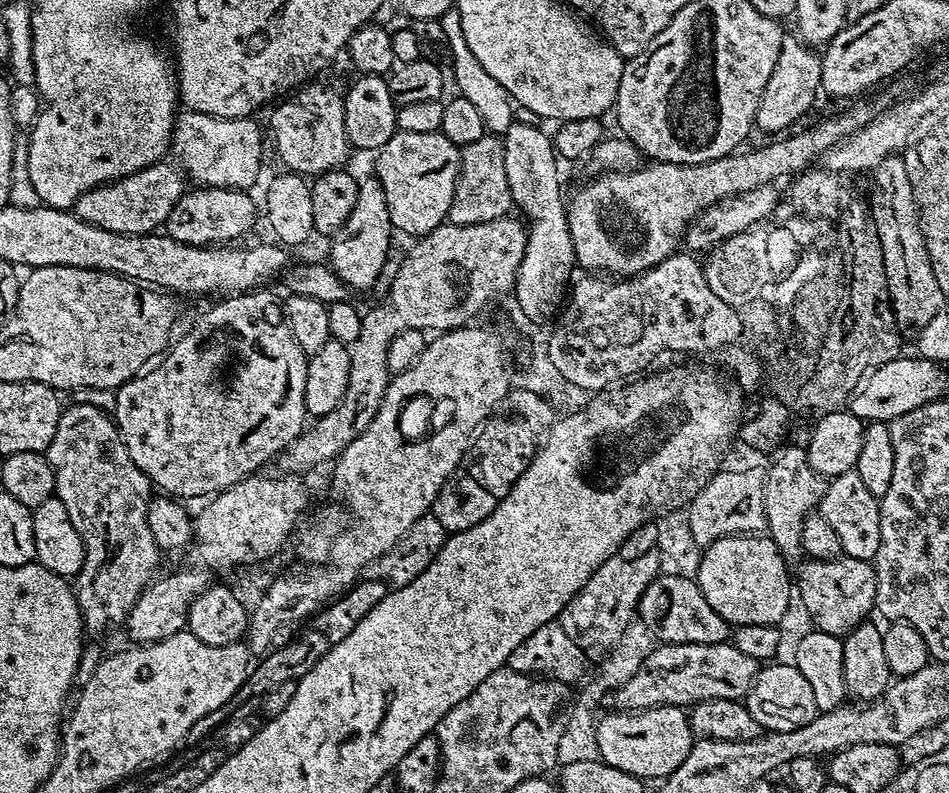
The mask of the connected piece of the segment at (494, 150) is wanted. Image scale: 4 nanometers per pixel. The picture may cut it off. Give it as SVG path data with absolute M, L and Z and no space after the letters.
M485 134L477 142L463 145L460 152L459 178L448 211L449 223L478 225L496 221L507 215L513 206L506 177L503 141L497 135Z

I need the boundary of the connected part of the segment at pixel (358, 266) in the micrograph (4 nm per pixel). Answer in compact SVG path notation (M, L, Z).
M374 176L361 179L353 213L329 243L328 262L332 271L353 291L372 287L386 264L392 236L394 237L394 229L390 222L389 207L386 206L386 196L379 180Z

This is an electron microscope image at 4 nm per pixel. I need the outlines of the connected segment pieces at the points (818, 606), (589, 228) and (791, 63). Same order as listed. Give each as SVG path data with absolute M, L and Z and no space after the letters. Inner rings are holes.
M841 554L835 560L808 558L800 566L800 573L795 573L794 584L798 589L799 603L800 600L804 603L815 631L843 638L865 623L871 617L868 615L873 615L876 607L876 569L869 561Z
M860 98L849 103L847 105L849 108L845 112L840 112L837 116L830 116L814 125L813 128L806 129L805 132L793 131L783 138L773 139L776 140L773 144L768 144L765 148L756 148L753 152L740 150L733 155L723 156L705 164L648 162L631 170L601 171L597 180L582 185L573 194L572 201L570 198L566 204L570 234L575 237L576 264L580 268L584 267L584 270L624 268L625 277L638 276L641 272L658 266L658 262L673 255L681 247L688 225L705 208L710 207L711 204L719 204L721 200L730 199L732 196L741 196L743 192L753 192L763 184L772 184L779 176L788 176L791 172L794 172L793 174L803 173L815 160L817 163L835 144L850 138L855 132L862 130L872 120L875 120L878 109L864 100L866 99Z
M785 35L778 62L774 62L774 71L770 73L770 82L766 82L766 90L762 90L762 98L758 102L755 127L759 131L761 128L764 132L776 132L772 134L787 133L796 126L791 124L798 123L815 106L816 95L820 96L822 92L821 82L821 53L795 35Z

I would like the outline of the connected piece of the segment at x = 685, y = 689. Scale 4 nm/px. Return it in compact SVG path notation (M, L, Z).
M731 642L723 644L666 644L657 643L647 658L638 666L638 674L624 683L623 688L615 689L615 707L620 710L641 708L667 708L669 706L695 706L705 700L743 701L760 673L761 665L754 658L742 654Z

